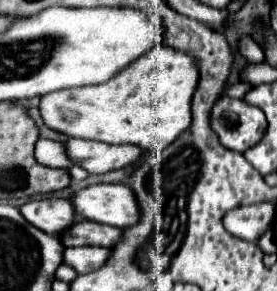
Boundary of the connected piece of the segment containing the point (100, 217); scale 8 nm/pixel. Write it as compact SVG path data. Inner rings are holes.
M97 184L73 196L75 210L93 222L129 228L139 222L141 210L135 192L125 184Z

